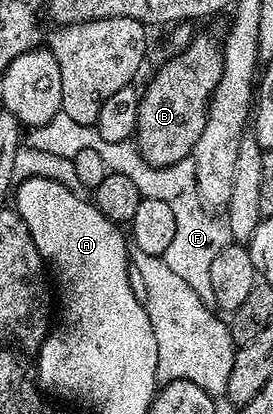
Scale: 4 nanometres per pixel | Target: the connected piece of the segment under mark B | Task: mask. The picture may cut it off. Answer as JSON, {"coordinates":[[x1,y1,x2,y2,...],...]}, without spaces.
{"coordinates":[[192,35,189,46,174,55,156,70,139,97,133,143,141,158,153,167,173,166,194,153,197,138,205,130,211,95,223,73,223,45,218,35]]}

